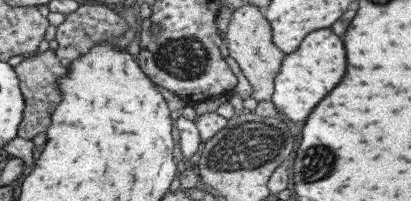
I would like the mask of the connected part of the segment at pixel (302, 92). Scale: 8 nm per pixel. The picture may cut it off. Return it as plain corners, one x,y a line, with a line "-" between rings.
319,29
309,33
297,51
286,54
279,73
274,79
272,102
282,115
291,121
305,121
313,107
333,89
345,75
345,47
343,41
331,29

